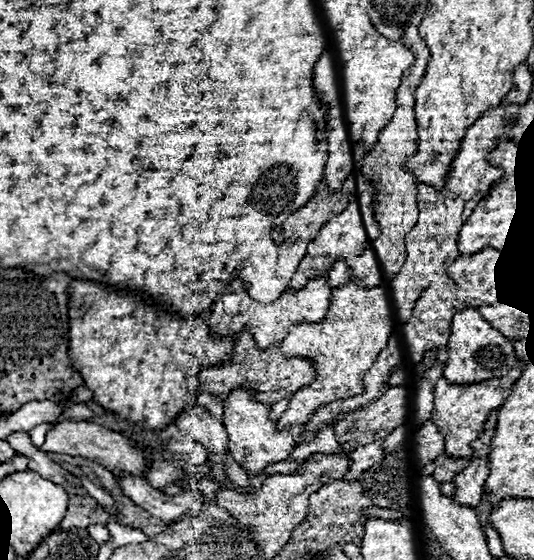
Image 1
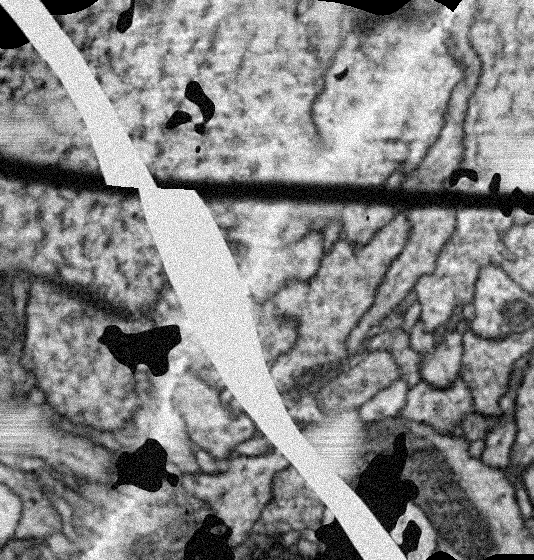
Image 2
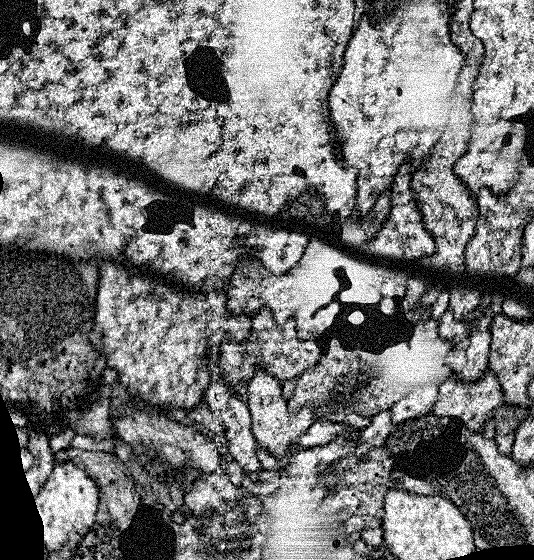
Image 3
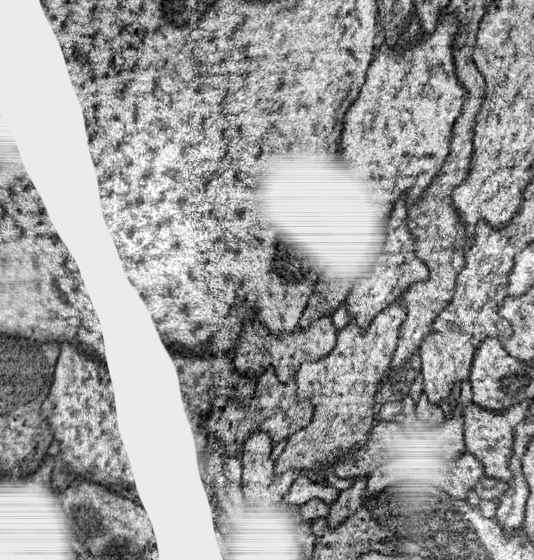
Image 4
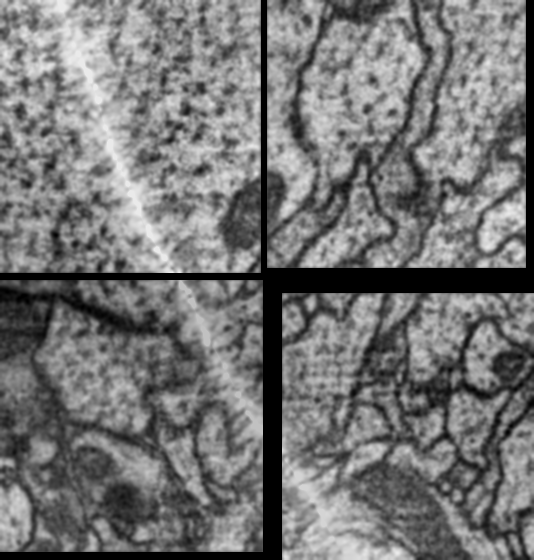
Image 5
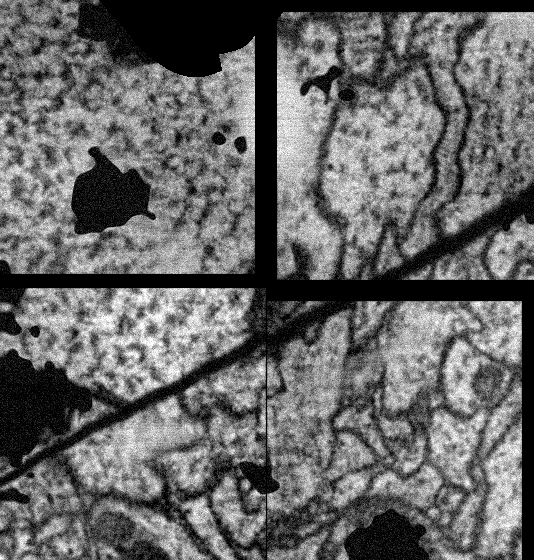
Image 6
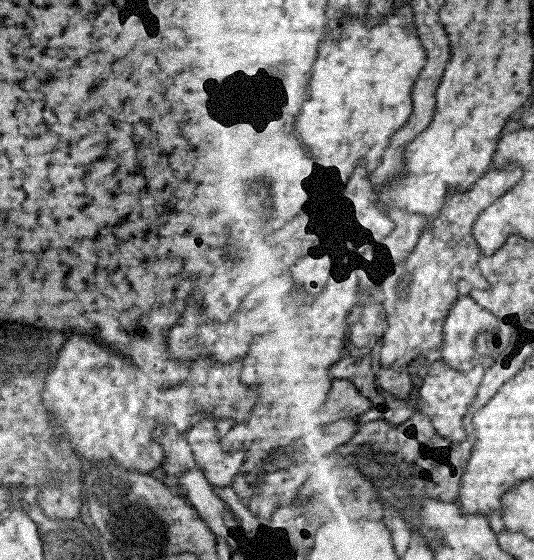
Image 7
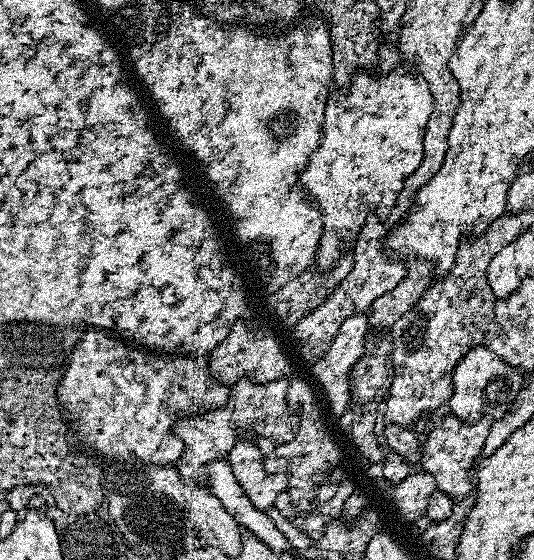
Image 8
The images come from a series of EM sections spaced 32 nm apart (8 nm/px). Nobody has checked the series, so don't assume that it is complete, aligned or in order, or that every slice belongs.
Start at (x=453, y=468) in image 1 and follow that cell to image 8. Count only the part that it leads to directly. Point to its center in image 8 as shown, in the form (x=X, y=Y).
(x=440, y=506)

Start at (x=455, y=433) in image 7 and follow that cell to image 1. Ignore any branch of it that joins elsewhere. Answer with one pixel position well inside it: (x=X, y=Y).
(x=460, y=413)

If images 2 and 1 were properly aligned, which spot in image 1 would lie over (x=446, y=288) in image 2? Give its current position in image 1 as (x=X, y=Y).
(x=419, y=337)

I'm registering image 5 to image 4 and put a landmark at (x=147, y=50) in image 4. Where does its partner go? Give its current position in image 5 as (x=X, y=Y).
(x=104, y=4)

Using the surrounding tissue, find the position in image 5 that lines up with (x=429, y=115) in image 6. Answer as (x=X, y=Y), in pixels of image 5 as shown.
(x=410, y=55)

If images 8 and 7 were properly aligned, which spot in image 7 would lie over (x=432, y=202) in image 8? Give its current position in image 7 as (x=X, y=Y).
(x=418, y=159)

